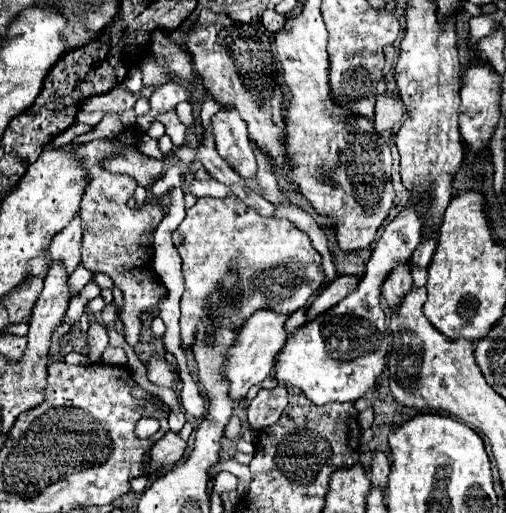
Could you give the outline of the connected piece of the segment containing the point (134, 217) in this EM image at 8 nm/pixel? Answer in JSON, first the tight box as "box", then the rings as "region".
{"box":[77,140,167,348],"region":[[[93,140],[81,144],[77,154],[83,158],[83,164],[89,170],[89,186],[85,188],[81,200],[81,218],[83,218],[83,248],[81,248],[81,264],[91,272],[105,272],[111,276],[117,288],[125,294],[125,306],[121,312],[121,320],[125,322],[125,340],[131,348],[139,342],[141,332],[141,314],[145,310],[155,308],[165,296],[167,288],[153,272],[153,250],[139,246],[143,236],[151,236],[151,230],[163,220],[163,204],[159,200],[151,200],[143,206],[129,208],[127,200],[135,190],[135,180],[123,174],[111,174],[99,168],[99,164],[117,152],[119,144],[115,140]]]}

